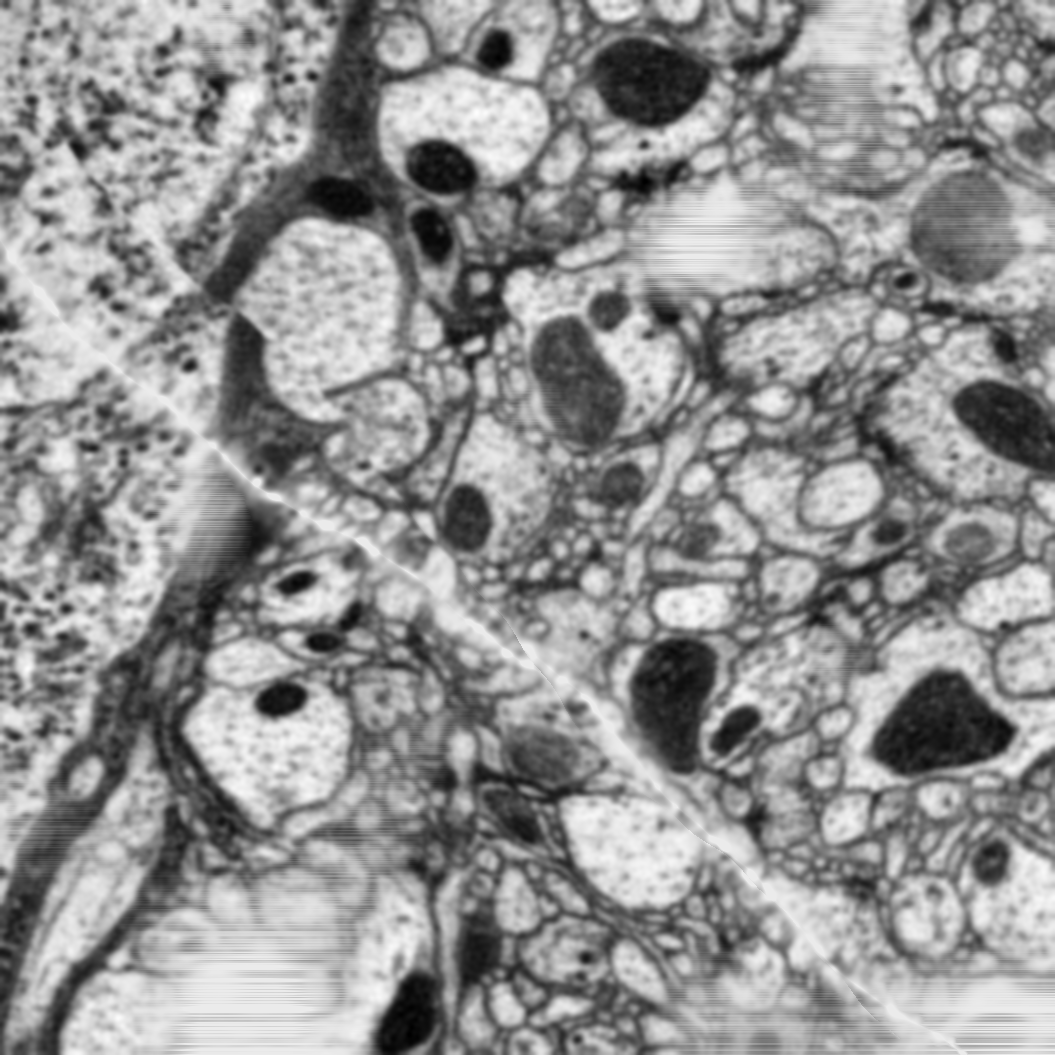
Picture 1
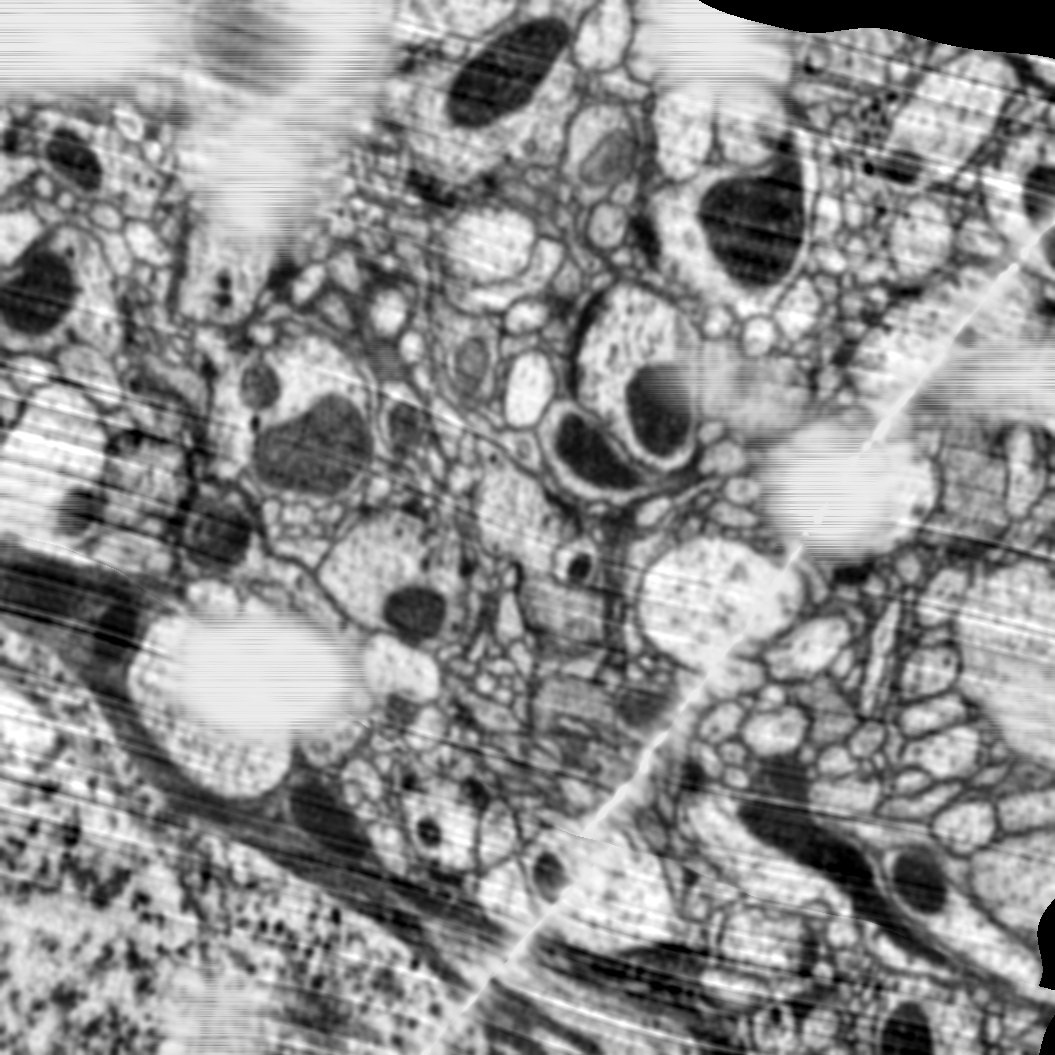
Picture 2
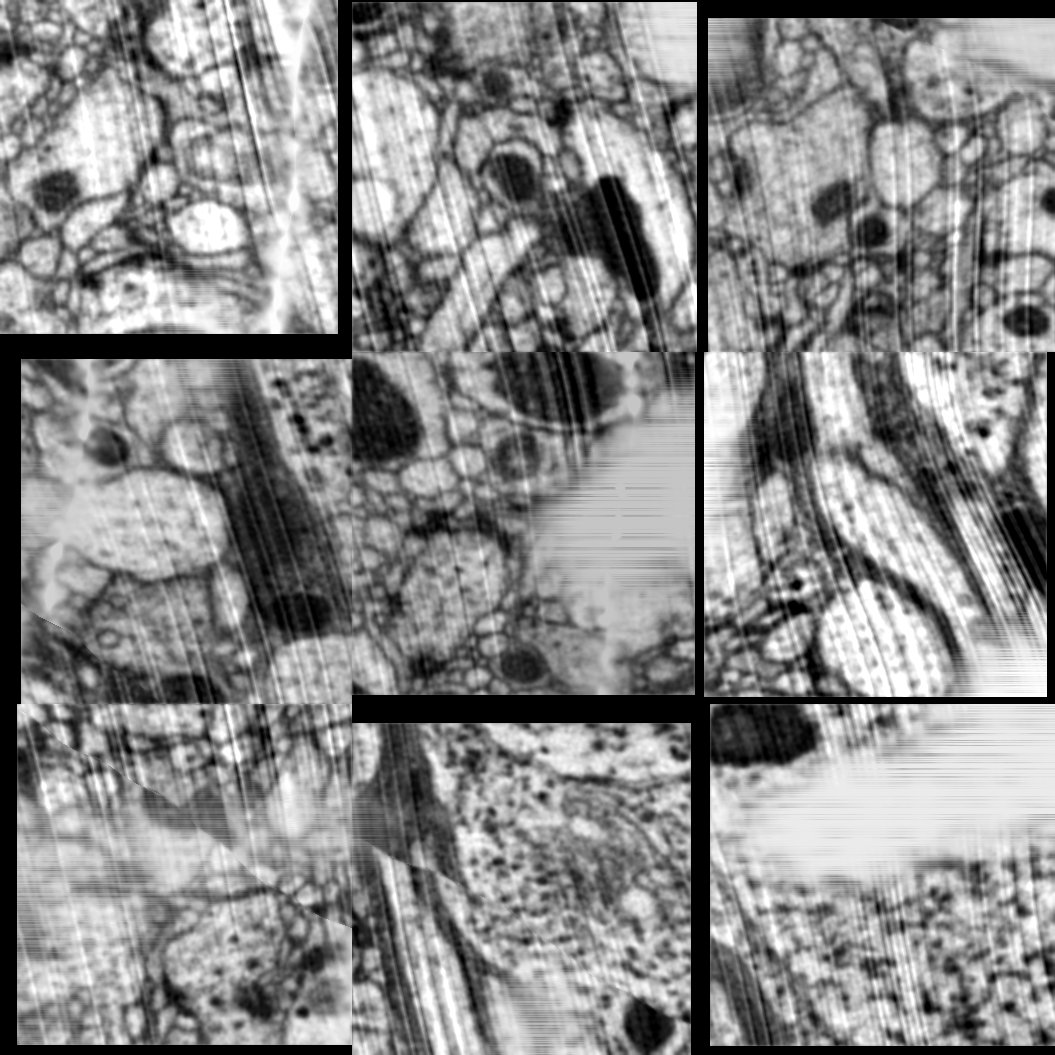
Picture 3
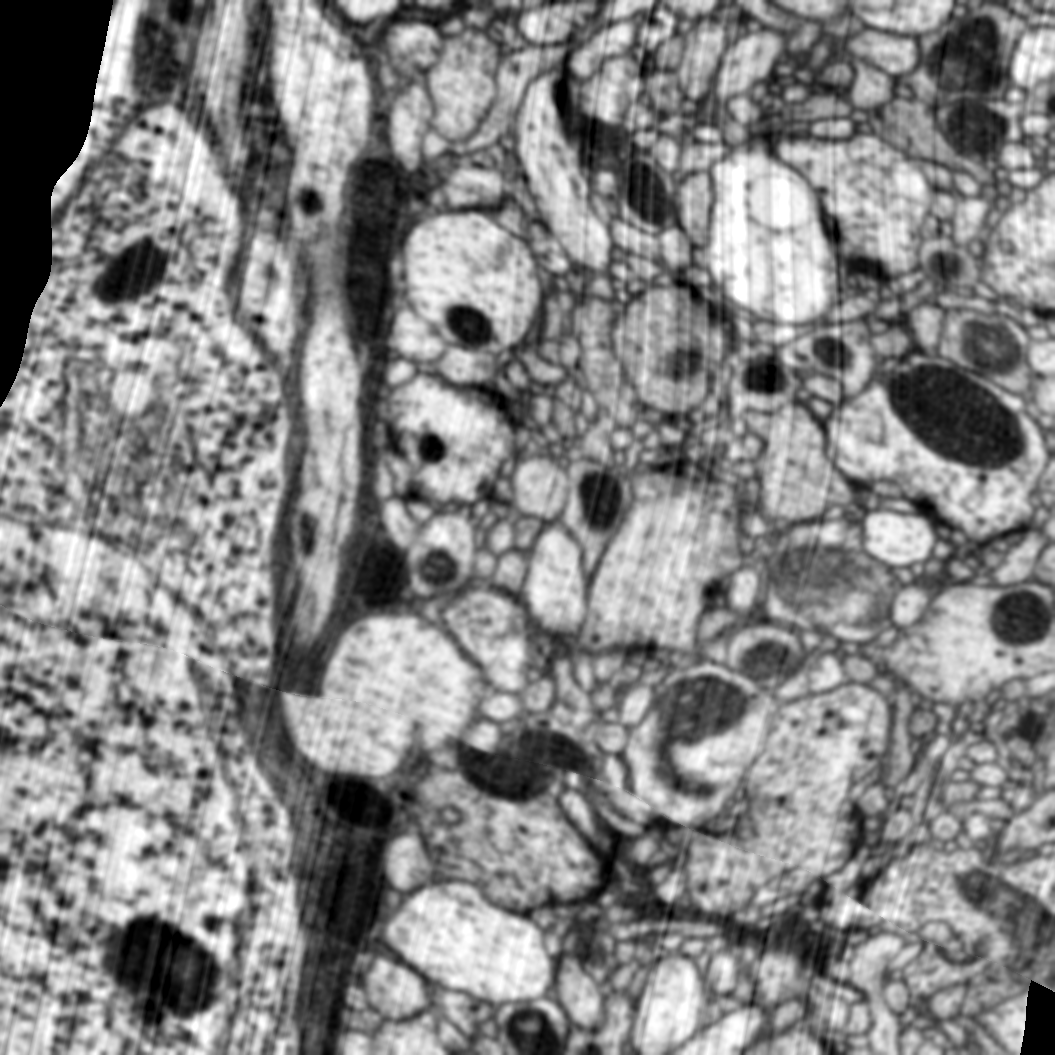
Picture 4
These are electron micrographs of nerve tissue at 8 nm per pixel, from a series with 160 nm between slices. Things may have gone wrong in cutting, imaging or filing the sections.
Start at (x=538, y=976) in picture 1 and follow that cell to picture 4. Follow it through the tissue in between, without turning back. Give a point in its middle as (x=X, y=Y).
(x=663, y=90)

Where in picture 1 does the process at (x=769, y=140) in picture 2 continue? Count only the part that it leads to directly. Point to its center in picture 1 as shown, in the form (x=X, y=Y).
(x=1038, y=657)

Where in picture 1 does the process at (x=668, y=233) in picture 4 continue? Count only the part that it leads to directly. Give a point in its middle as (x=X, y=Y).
(x=557, y=885)

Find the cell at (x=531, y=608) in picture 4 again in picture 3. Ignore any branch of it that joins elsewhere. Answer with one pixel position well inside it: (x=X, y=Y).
(x=903, y=167)

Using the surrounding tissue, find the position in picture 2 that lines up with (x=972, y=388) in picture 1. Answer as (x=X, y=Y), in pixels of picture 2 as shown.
(x=441, y=109)

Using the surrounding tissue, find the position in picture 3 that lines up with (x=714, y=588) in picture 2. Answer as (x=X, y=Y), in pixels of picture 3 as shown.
(x=360, y=132)

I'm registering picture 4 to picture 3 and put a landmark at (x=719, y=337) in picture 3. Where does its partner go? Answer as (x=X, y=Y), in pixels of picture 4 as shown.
(x=779, y=445)

